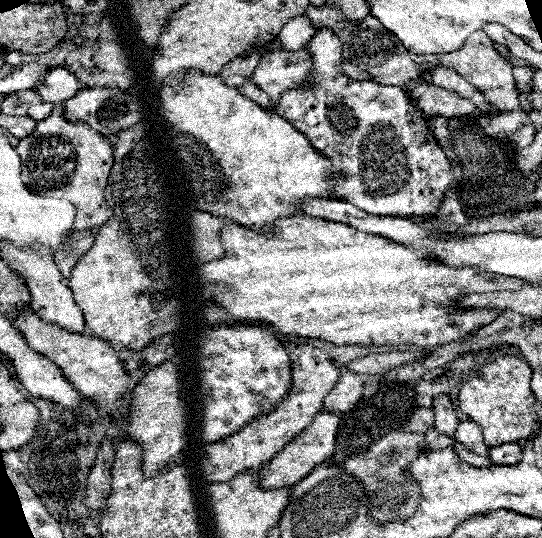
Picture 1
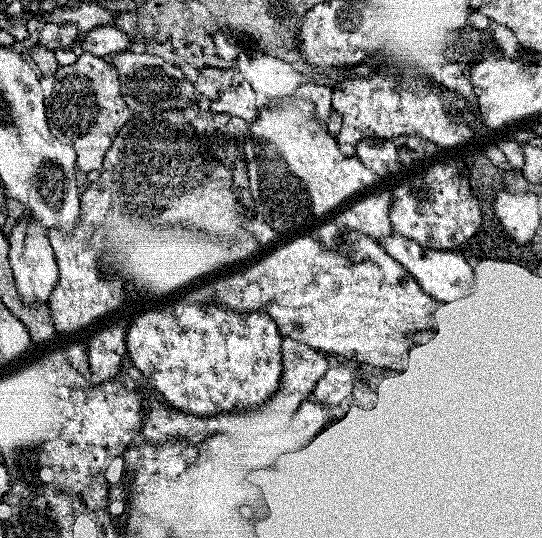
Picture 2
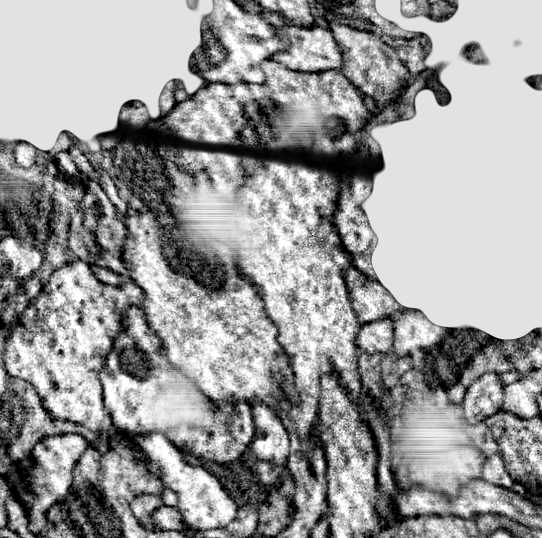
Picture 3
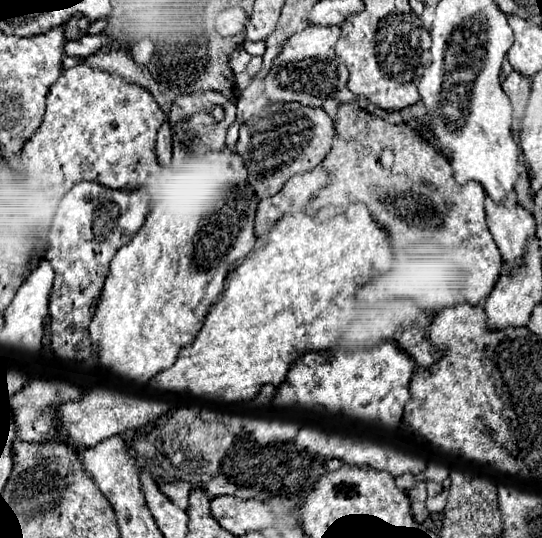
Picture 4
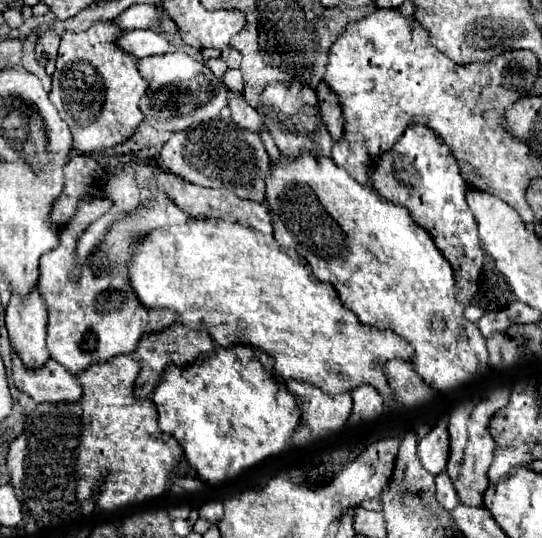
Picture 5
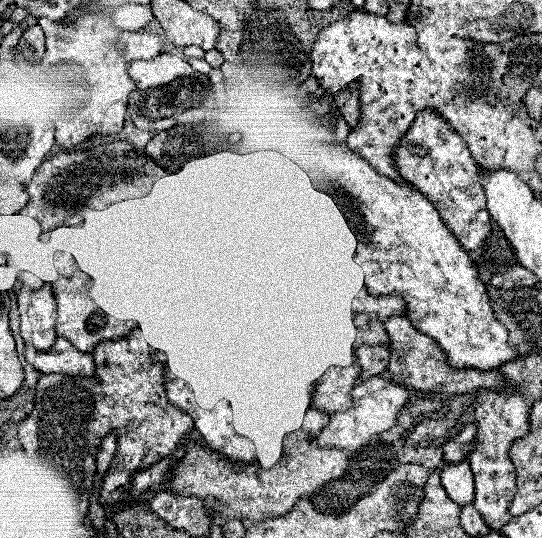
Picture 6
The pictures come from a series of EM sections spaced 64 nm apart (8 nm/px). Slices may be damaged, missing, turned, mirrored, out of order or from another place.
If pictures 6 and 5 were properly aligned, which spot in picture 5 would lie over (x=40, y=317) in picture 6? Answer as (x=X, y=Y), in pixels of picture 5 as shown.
(x=30, y=344)

